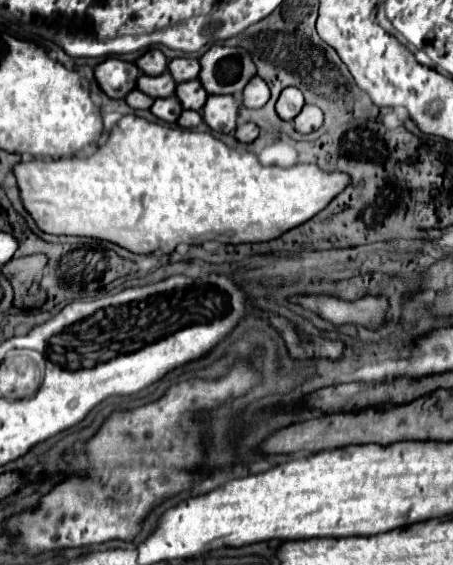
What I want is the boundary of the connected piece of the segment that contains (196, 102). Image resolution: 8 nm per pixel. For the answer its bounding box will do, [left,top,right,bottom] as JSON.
[174,79,208,111]

